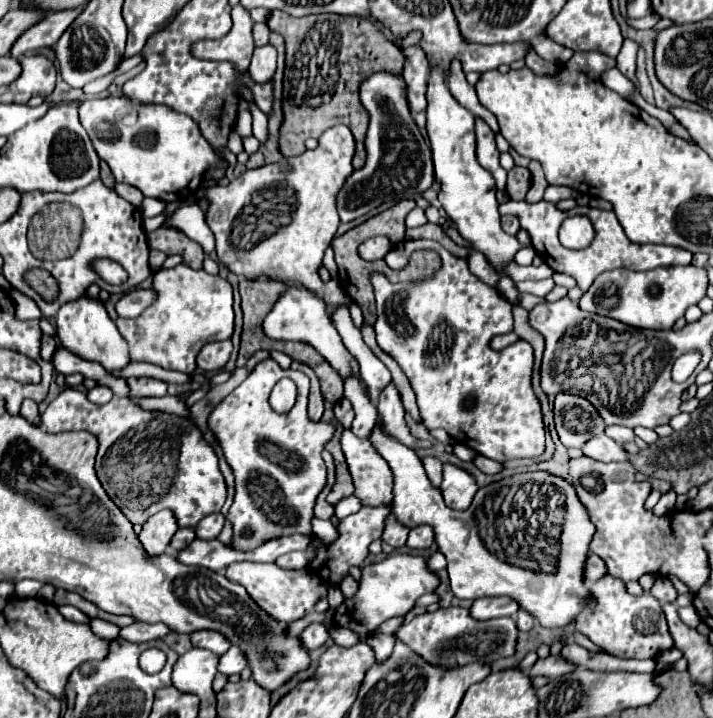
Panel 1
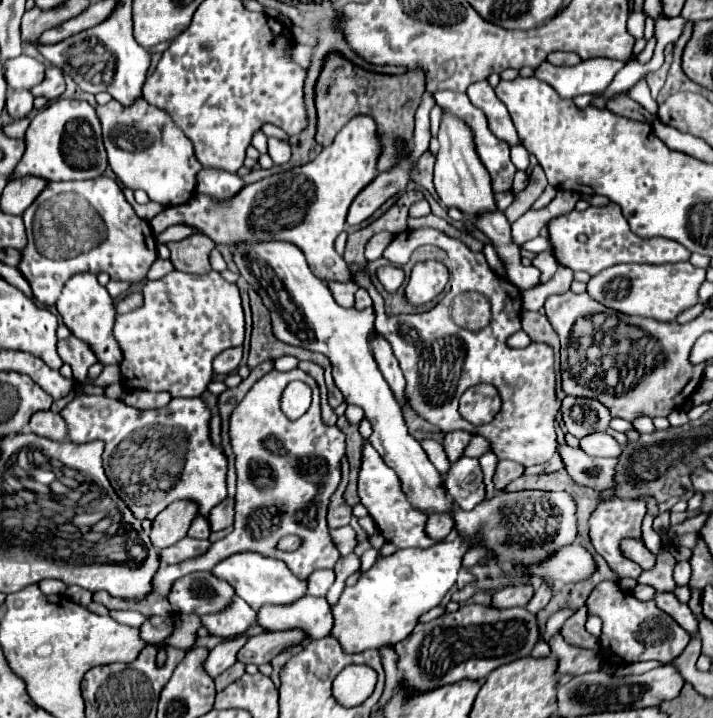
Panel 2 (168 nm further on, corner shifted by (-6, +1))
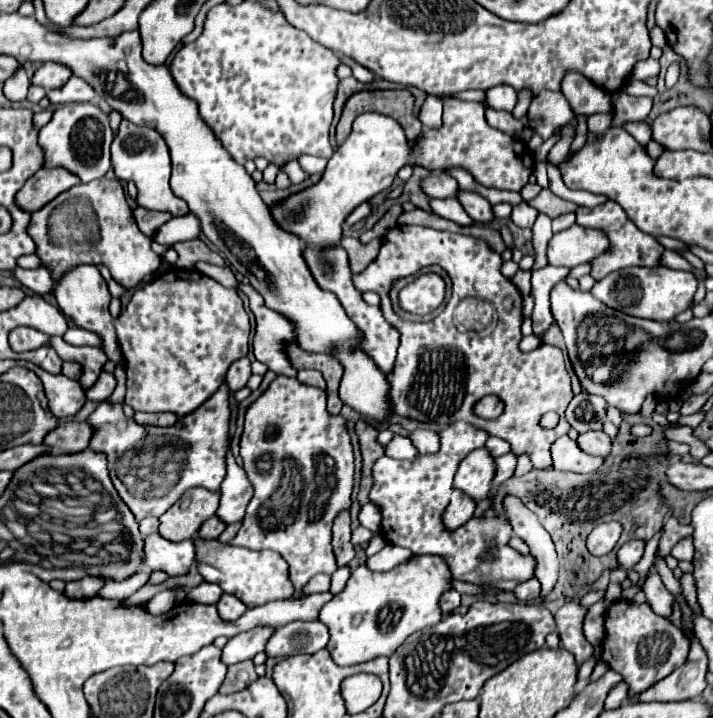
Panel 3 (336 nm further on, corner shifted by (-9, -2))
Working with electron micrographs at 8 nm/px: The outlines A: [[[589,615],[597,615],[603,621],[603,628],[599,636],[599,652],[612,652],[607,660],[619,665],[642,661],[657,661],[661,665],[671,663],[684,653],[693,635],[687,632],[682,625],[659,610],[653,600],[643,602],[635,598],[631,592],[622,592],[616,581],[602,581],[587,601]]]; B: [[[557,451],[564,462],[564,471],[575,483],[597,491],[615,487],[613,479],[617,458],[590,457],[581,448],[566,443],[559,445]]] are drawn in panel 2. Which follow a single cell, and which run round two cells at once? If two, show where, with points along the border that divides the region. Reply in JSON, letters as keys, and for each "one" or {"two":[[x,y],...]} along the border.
{"A":"one","B":"one"}

